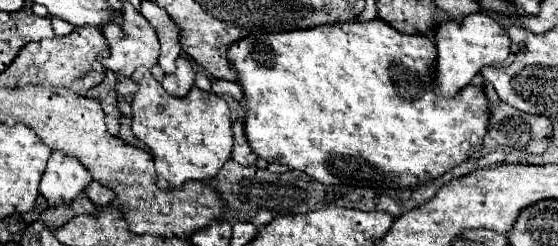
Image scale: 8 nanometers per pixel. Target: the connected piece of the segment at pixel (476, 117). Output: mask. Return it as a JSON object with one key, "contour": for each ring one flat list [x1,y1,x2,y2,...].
{"contour":[[376,18,370,22,344,22,334,26,316,26,312,30,296,30,296,32,280,32,280,34,260,34,260,36,248,36,244,40,238,40,230,46,230,62,238,72,238,84,244,90,244,102,246,102,246,138,250,148,264,158,266,162,278,162,286,164,288,168,302,170,310,178,322,182,322,184,340,184,340,186,362,186,362,188,414,188,422,186,426,182,436,180,444,172,452,170,454,166,462,164,470,156,478,154,482,150,484,136,488,132,488,120,490,120,490,104,484,94,482,84,472,82,466,86,458,96,454,98,442,98,436,96,432,90,432,78,436,68,436,46,426,36,408,36,402,32,396,32,392,26,386,26,384,20]]}

